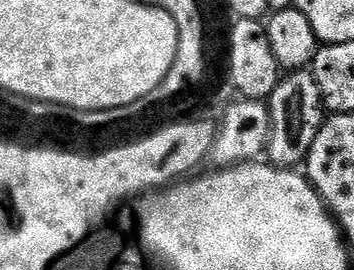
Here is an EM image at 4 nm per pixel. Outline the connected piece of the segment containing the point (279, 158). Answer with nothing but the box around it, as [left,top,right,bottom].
[267,71,327,167]

